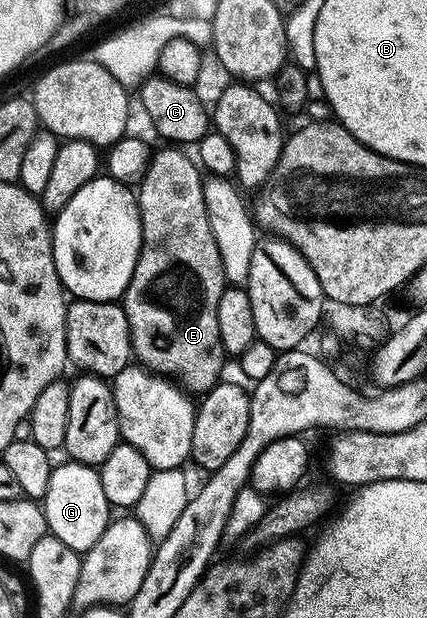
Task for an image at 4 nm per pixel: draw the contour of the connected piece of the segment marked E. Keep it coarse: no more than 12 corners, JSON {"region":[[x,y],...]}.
{"region":[[156,149],[121,305],[144,367],[221,381],[204,175]]}

